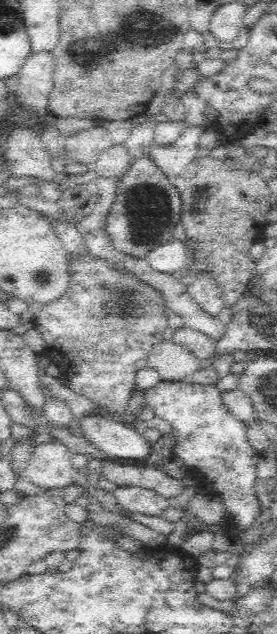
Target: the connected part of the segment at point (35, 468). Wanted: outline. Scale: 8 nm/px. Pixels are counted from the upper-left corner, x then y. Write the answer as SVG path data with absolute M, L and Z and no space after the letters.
M58 442L36 444L21 477L40 490L61 491L76 482L72 458L70 450Z

